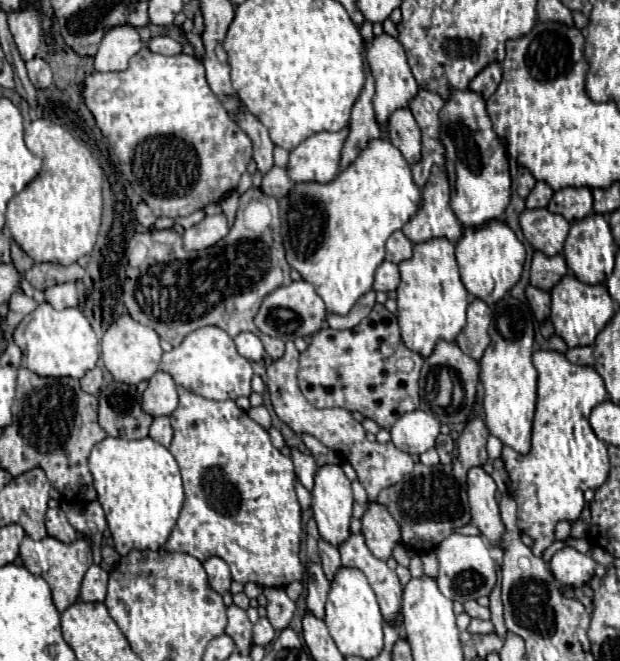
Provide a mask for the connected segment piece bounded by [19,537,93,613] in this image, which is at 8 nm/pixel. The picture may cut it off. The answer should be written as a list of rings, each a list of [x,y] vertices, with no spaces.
[[[25,537],[21,541],[21,553],[19,555],[21,555],[23,565],[27,567],[29,573],[43,577],[47,581],[47,585],[51,587],[51,593],[53,593],[53,603],[55,603],[59,613],[63,613],[69,605],[73,605],[79,599],[83,575],[93,565],[91,545],[83,537],[79,537],[75,543],[61,543],[53,537],[45,537],[41,541],[33,541],[31,537]]]

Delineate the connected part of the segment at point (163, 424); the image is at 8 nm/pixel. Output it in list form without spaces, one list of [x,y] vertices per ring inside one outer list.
[[[157,417],[157,419],[153,419],[153,425],[149,429],[149,437],[155,439],[157,443],[161,443],[163,447],[169,447],[171,439],[173,439],[173,429],[169,425],[169,417]]]

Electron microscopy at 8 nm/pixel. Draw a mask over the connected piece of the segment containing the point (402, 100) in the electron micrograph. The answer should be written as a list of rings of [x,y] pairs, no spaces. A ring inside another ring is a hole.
[[[385,33],[381,37],[375,37],[373,45],[367,49],[365,57],[367,57],[367,63],[371,67],[371,75],[375,77],[375,97],[373,97],[375,117],[383,129],[383,135],[387,137],[387,119],[399,107],[409,107],[411,99],[415,99],[415,95],[419,93],[419,85],[417,85],[417,81],[409,69],[403,45],[397,39],[389,37]]]

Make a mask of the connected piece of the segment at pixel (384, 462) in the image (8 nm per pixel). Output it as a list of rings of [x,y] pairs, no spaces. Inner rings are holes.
[[[287,343],[285,355],[267,367],[267,387],[271,393],[271,403],[281,421],[293,427],[295,433],[309,433],[317,437],[323,445],[333,449],[341,459],[347,459],[347,463],[351,463],[351,467],[355,469],[361,485],[365,487],[369,501],[375,501],[381,489],[399,483],[399,479],[411,473],[413,459],[407,453],[399,451],[393,443],[385,445],[377,441],[371,443],[361,423],[357,423],[347,409],[315,409],[299,391],[297,369],[299,369],[299,351],[295,349],[293,343]]]

